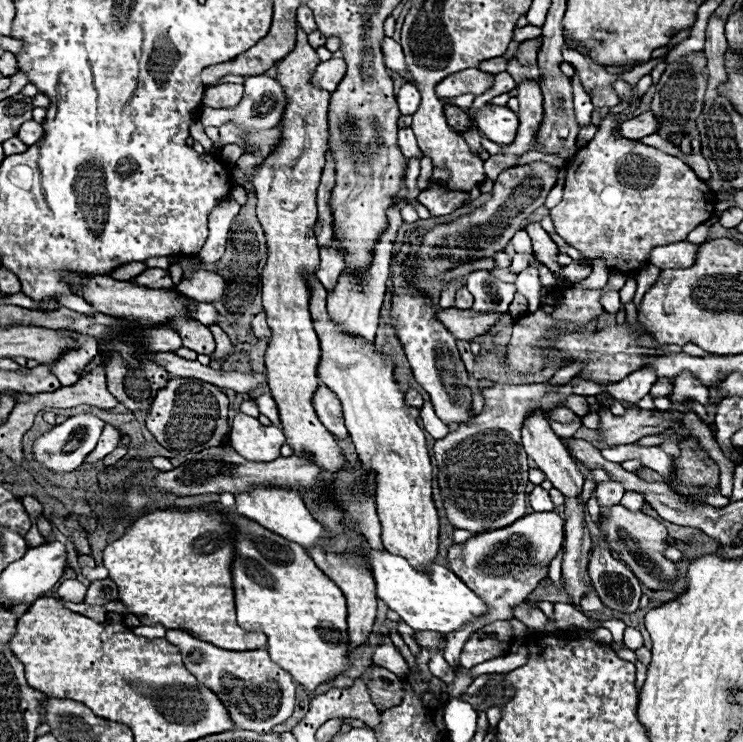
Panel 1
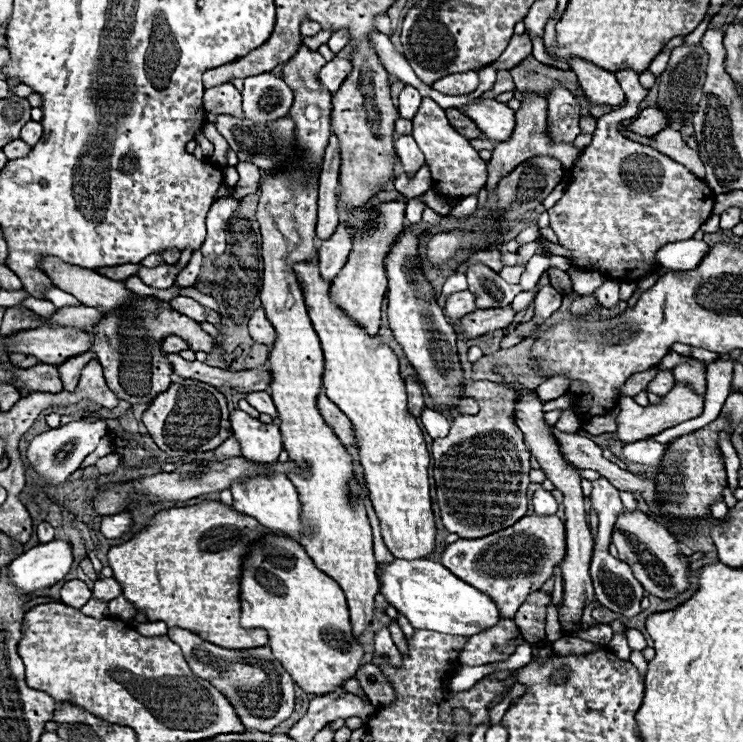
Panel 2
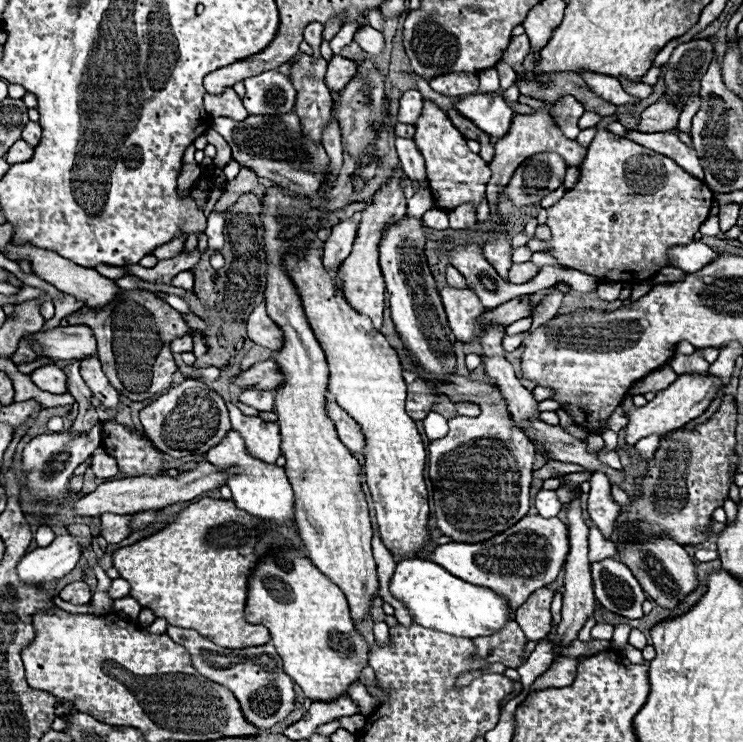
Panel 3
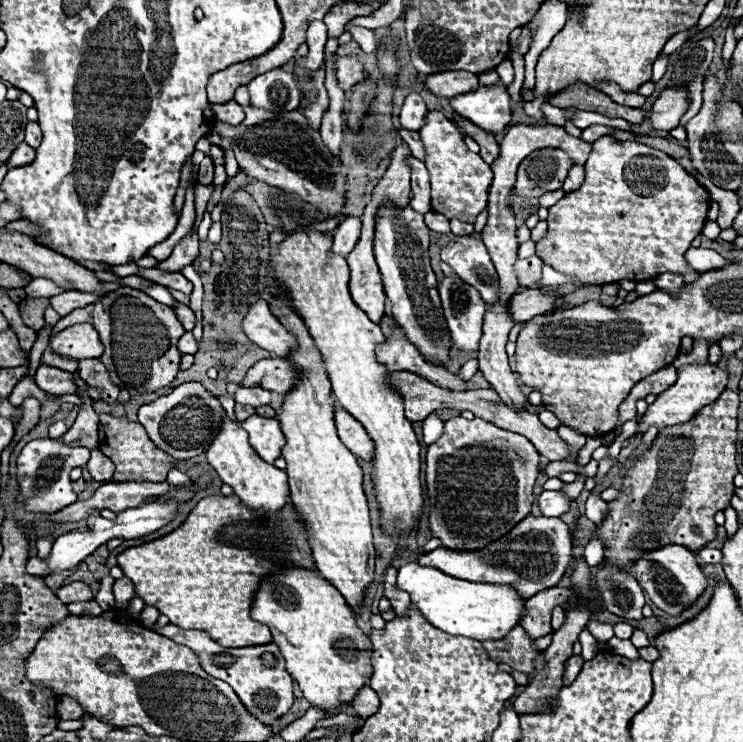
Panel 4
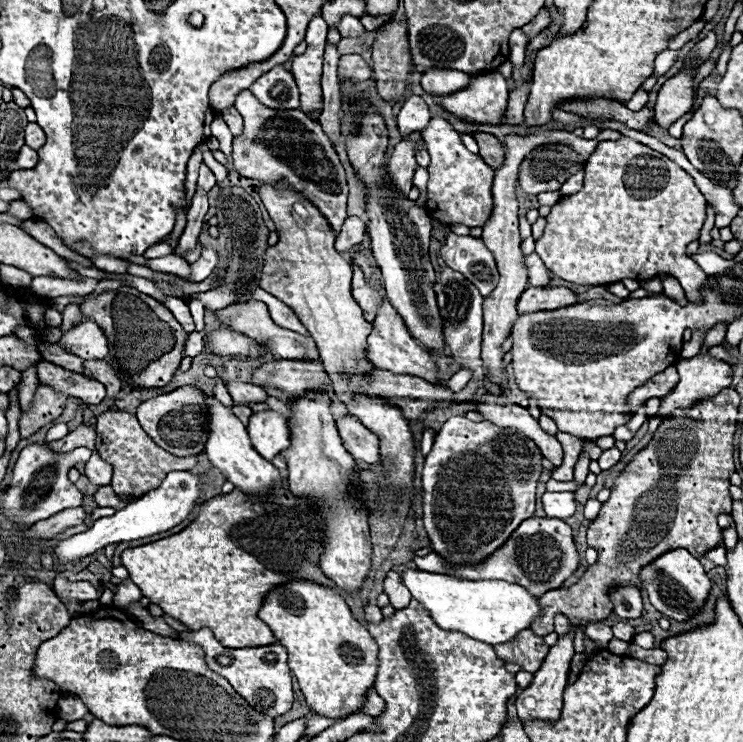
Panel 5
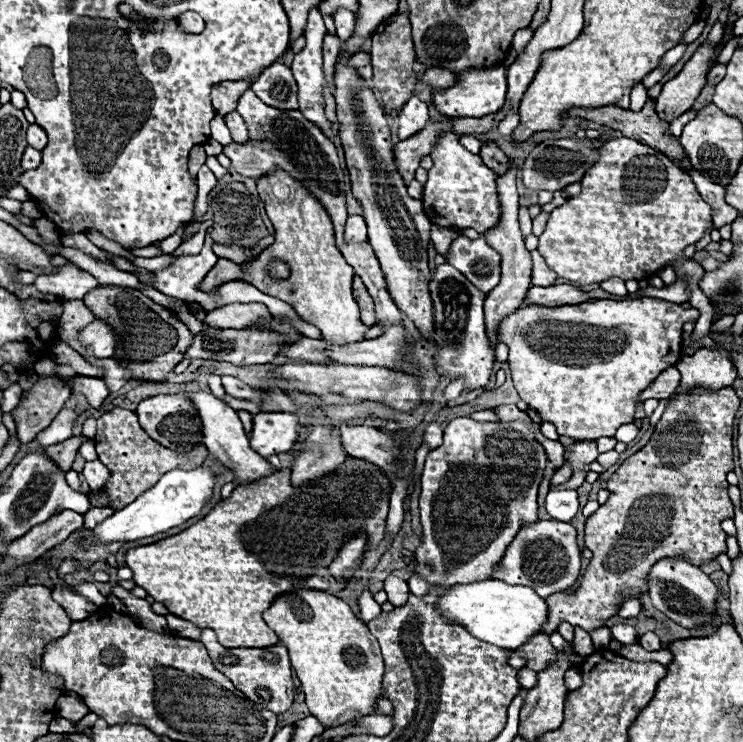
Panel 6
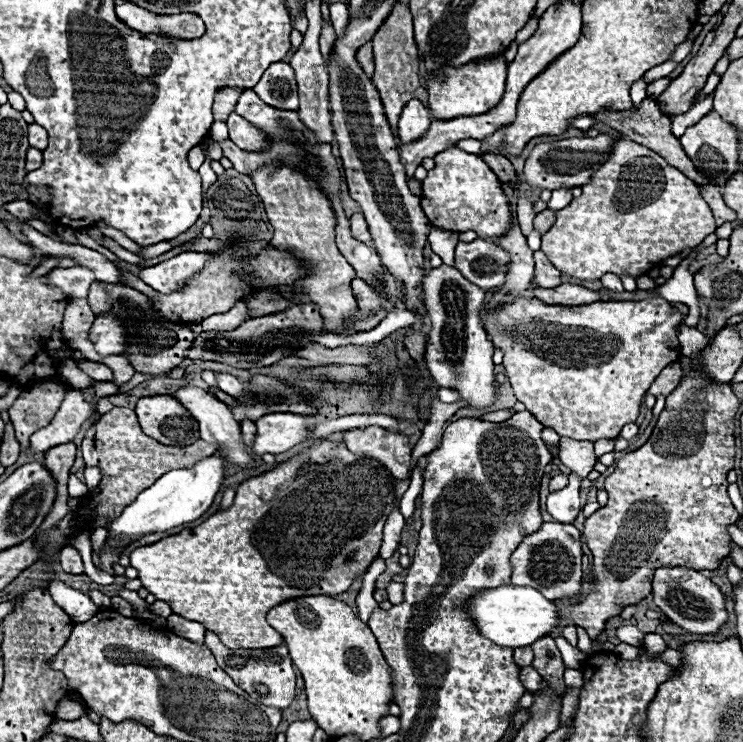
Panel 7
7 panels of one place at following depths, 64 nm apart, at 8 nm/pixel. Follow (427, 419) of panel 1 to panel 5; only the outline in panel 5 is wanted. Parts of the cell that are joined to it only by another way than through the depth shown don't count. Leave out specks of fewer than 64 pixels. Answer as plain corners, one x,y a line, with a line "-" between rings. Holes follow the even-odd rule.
426,426
424,436
422,436
422,444
420,444
422,454
428,454
428,452
430,452
432,444
434,444
434,432
438,432
438,428
436,428
436,426

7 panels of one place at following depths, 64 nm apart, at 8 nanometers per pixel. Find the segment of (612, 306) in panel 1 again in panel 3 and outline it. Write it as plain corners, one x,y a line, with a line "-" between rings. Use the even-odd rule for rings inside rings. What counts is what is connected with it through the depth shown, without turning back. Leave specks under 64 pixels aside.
602,282
602,284
598,284
596,294
598,294
600,300
614,302
614,300
618,300
620,290
622,290
622,284
620,282

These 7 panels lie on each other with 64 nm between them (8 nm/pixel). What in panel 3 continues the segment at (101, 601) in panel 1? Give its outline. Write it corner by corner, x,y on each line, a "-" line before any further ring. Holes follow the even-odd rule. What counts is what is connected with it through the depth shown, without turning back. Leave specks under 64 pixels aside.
114,578
112,582
110,582
110,588
108,588
108,596
110,598
124,598
124,596
128,596
130,594
130,586
128,586
128,582
124,582
122,578

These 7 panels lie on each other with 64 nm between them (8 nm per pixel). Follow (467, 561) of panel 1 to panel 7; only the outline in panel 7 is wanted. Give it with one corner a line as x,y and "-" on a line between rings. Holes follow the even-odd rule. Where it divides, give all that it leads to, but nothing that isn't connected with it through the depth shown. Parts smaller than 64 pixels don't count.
544,522
540,530
534,534
528,534
522,538
518,548
510,556
512,564
512,584
518,586
532,586
538,592
542,592
548,600
554,598
568,598
568,596
580,596
580,582
582,582
582,554
576,554
576,550
582,550
580,544
580,532
574,524
562,524
562,522

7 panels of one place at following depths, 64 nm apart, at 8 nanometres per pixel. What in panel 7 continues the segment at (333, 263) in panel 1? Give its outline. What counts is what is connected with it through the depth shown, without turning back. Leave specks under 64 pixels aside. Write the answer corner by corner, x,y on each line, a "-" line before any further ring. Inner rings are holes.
360,212
350,218
350,232
360,242
370,242
372,240
370,232
368,232
368,226
366,226
366,220
364,220
364,216

